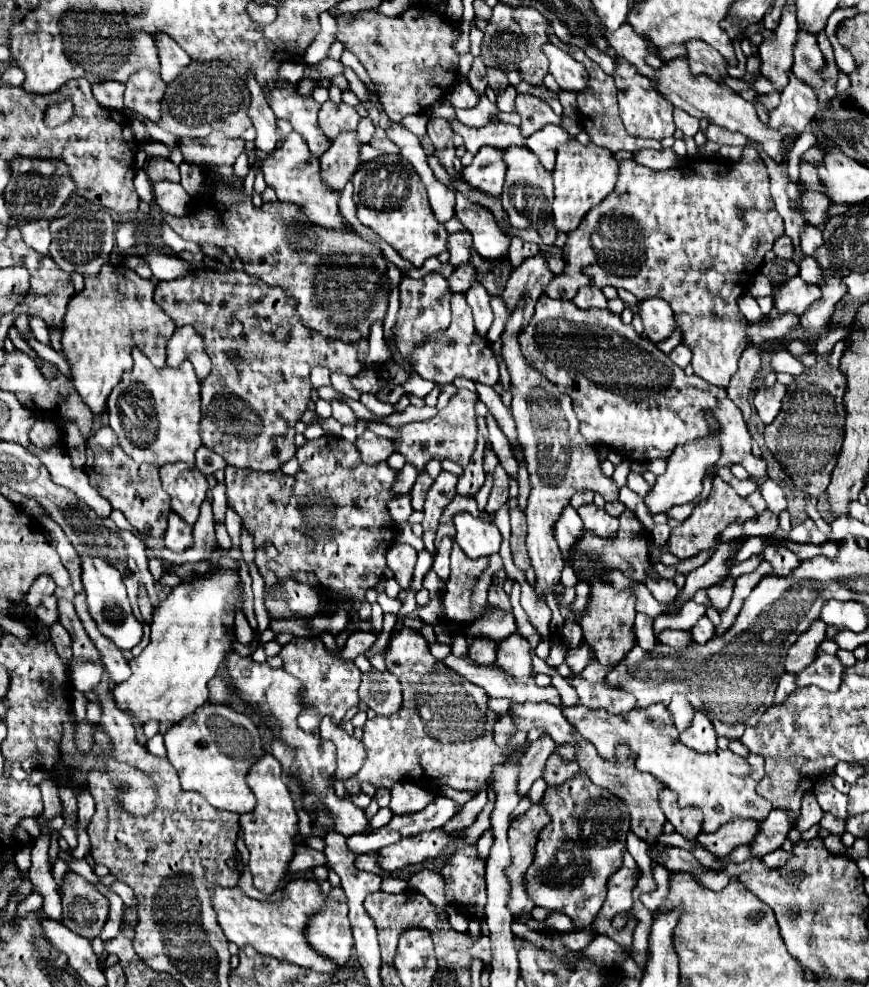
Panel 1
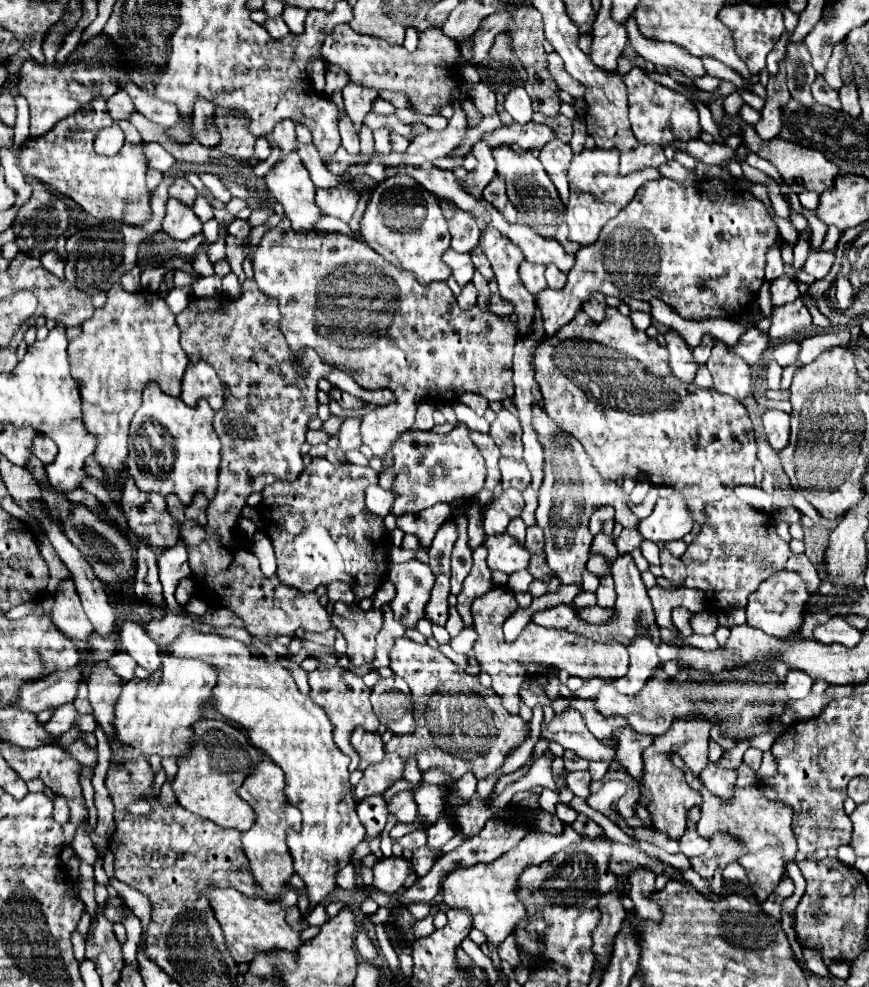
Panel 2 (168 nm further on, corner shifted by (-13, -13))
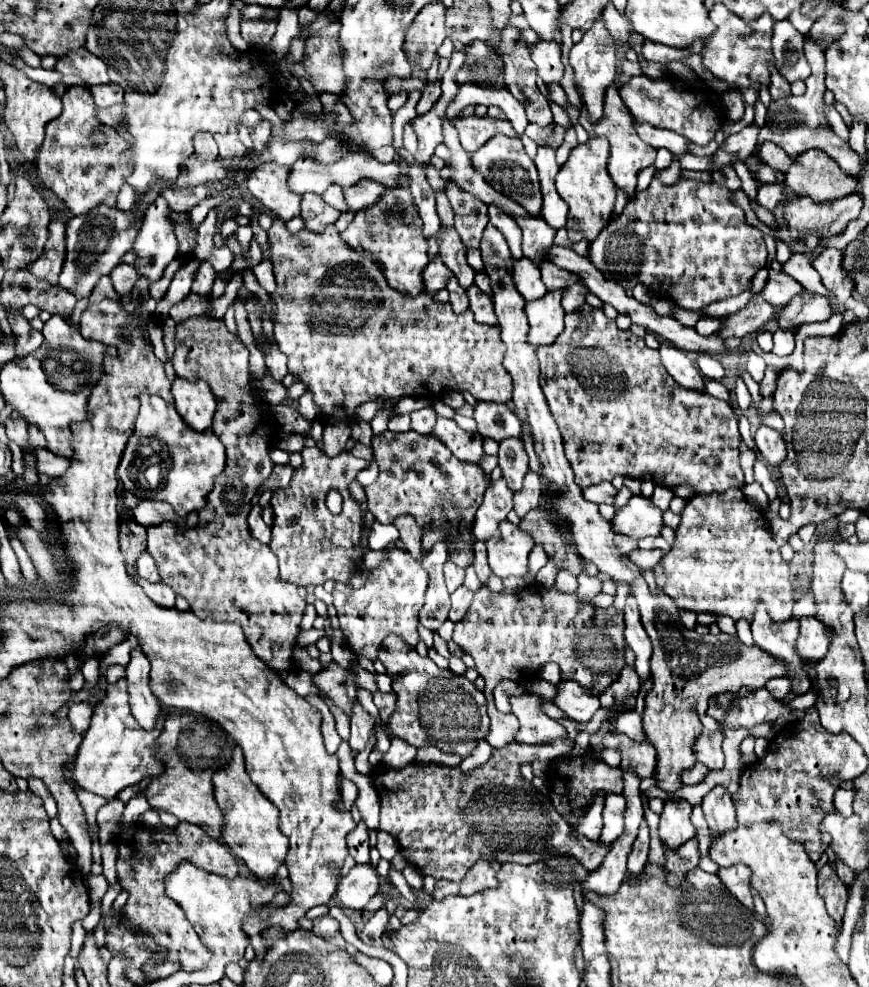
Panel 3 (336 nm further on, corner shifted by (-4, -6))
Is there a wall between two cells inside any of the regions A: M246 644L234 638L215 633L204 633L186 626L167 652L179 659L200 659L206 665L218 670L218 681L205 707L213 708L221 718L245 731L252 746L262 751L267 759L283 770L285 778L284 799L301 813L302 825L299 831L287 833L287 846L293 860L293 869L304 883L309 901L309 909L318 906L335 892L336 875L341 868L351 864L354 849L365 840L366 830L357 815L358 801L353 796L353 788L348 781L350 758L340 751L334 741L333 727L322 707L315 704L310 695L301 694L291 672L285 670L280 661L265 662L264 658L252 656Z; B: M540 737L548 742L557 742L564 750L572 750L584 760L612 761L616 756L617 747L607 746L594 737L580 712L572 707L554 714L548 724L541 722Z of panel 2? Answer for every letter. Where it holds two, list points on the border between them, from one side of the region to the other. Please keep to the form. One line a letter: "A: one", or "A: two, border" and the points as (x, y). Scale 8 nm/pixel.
A: one
B: one

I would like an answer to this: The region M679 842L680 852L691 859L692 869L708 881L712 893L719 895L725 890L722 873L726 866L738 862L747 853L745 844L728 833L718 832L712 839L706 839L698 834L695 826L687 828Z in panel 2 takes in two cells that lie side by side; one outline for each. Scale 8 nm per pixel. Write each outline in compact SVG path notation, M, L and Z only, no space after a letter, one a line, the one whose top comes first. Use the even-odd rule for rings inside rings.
M695 826L687 828L679 842L680 852L689 859L702 856L710 847L709 839L700 836Z
M728 833L713 834L709 839L710 847L700 857L691 858L691 866L697 874L708 881L710 890L714 894L724 892L725 883L722 873L729 863L738 862L747 853L745 844Z

